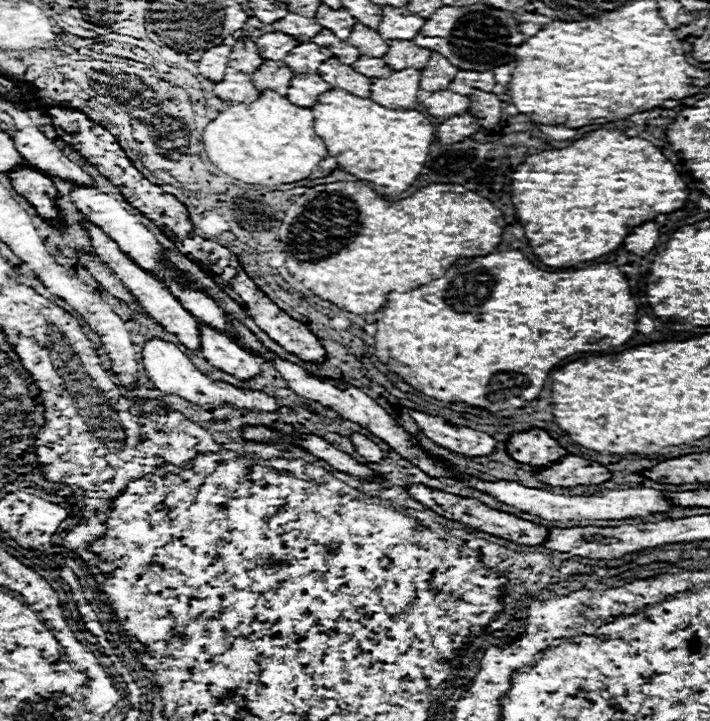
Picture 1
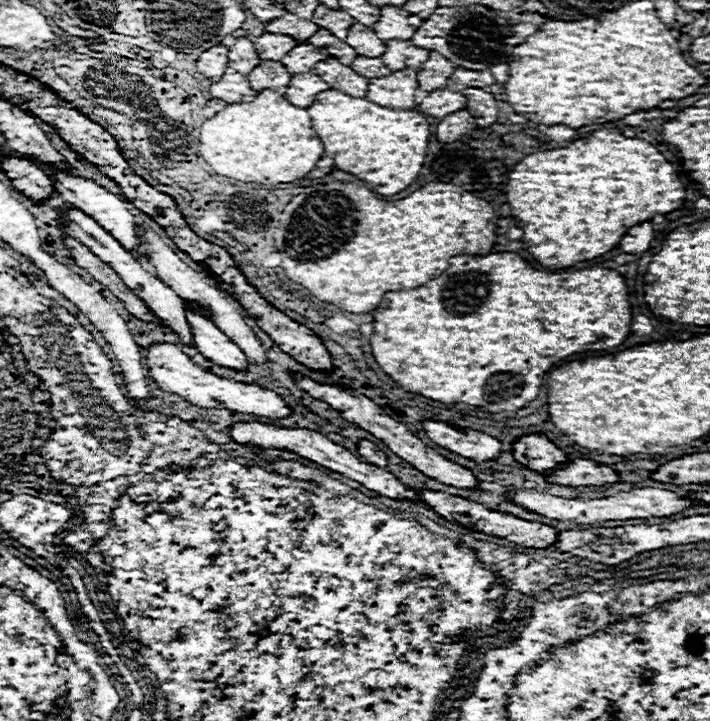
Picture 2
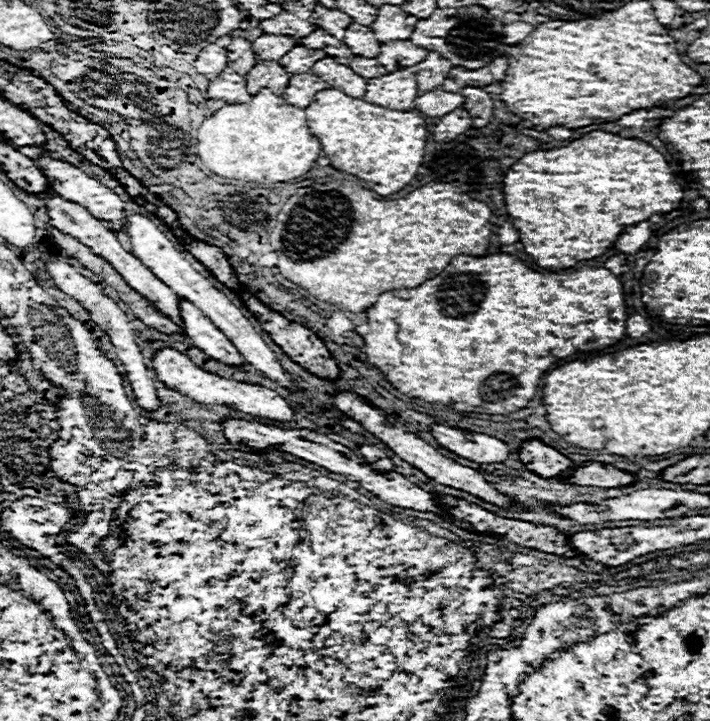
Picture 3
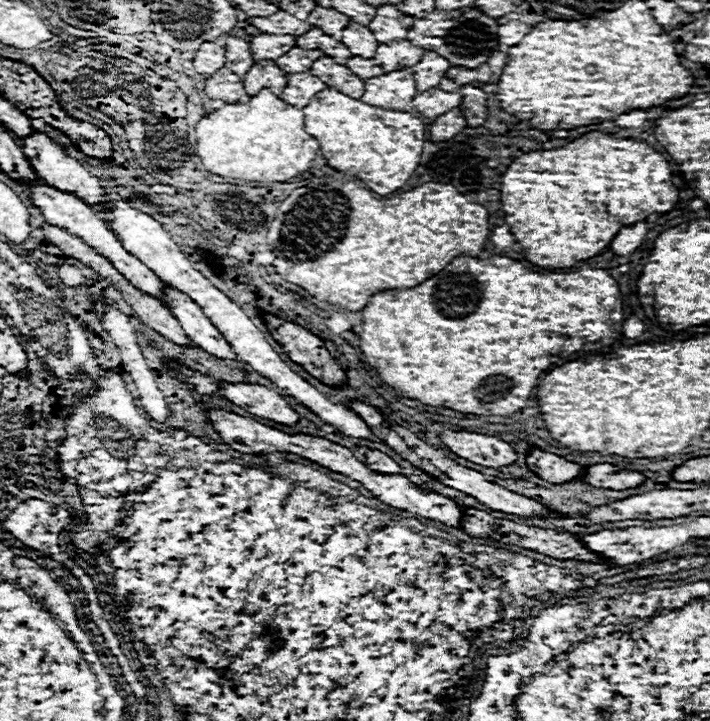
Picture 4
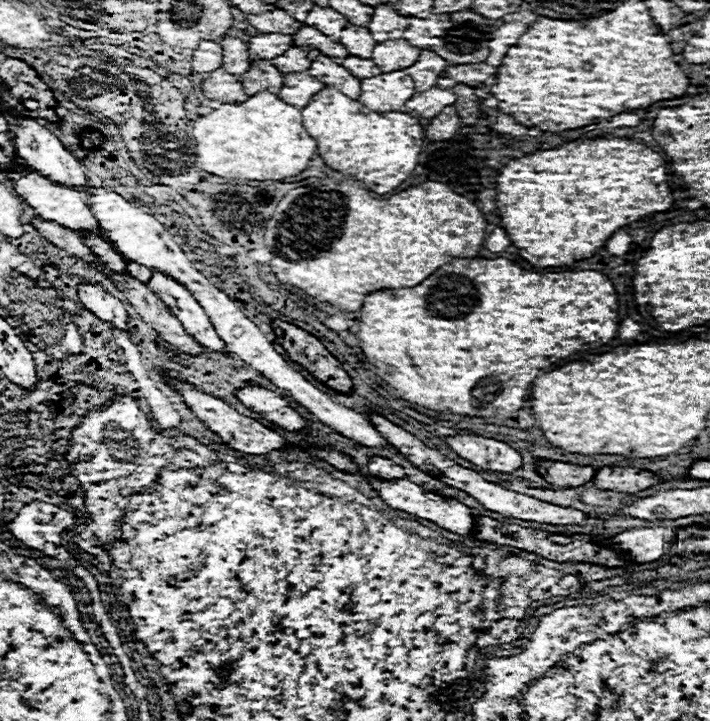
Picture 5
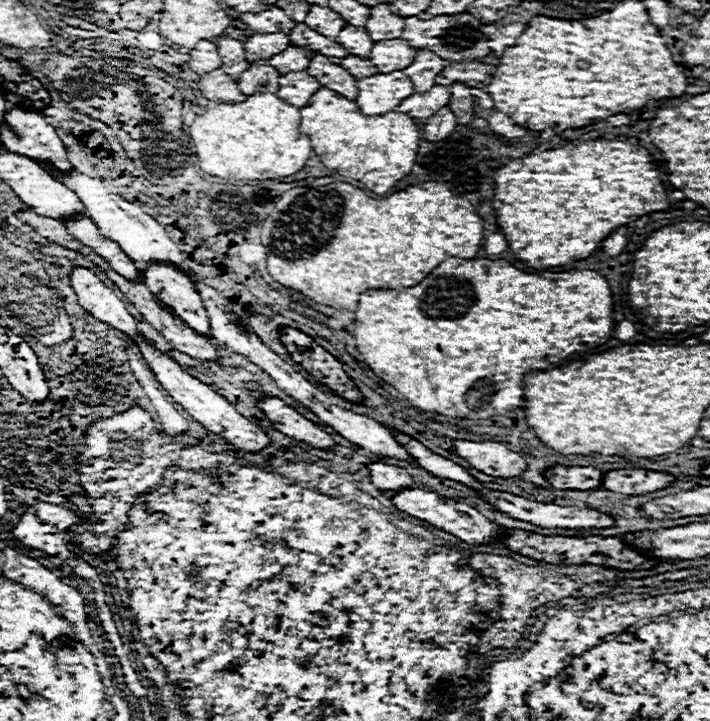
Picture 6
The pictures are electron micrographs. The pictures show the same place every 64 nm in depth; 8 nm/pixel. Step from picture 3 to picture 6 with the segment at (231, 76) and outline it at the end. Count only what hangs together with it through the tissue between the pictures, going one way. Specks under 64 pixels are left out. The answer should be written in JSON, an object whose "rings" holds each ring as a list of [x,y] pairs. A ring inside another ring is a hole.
{"rings":[[[220,68],[214,72],[206,72],[200,76],[198,90],[202,92],[204,98],[220,103],[236,103],[246,100],[246,96],[238,90],[238,84]]]}

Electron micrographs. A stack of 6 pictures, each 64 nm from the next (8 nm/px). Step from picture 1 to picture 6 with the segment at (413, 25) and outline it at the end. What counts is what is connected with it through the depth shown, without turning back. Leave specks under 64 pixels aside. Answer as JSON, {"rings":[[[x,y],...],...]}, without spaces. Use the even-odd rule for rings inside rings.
{"rings":[[[372,6],[370,18],[366,22],[366,30],[374,42],[378,40],[392,40],[400,38],[404,28],[404,18],[394,16],[388,6]]]}

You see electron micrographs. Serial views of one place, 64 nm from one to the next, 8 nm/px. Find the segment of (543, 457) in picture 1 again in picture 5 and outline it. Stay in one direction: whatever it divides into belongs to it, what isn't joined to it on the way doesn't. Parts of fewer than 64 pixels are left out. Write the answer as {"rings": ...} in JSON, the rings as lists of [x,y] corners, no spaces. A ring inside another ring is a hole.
{"rings":[[[540,462],[540,466],[536,468],[538,474],[560,488],[576,488],[582,484],[592,482],[594,478],[594,468],[592,466],[576,466],[576,464],[564,464],[564,462]]]}

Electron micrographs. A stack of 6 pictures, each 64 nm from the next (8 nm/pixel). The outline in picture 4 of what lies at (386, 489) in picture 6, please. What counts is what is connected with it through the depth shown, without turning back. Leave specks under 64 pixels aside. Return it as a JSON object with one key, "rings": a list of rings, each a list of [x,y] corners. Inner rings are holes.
{"rings":[[[368,450],[366,452],[366,466],[378,474],[388,474],[388,476],[400,474],[400,470],[402,470],[392,458],[382,454],[380,450]]]}

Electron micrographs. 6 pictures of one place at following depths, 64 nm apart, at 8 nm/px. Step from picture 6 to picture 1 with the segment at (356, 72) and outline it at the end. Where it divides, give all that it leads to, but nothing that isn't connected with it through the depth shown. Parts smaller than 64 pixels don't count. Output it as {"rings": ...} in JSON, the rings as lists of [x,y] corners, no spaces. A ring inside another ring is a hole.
{"rings":[[[360,56],[352,64],[352,68],[356,72],[362,72],[364,76],[370,76],[370,78],[386,78],[390,76],[390,72],[394,72],[392,68],[386,68],[382,58],[370,58],[370,56]]]}

